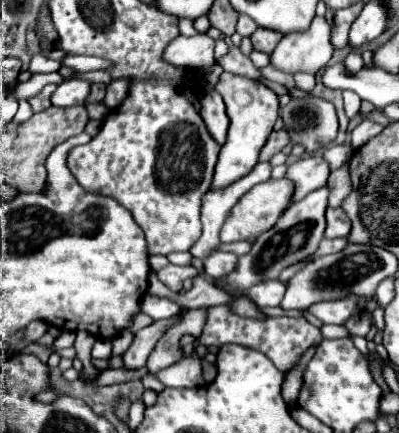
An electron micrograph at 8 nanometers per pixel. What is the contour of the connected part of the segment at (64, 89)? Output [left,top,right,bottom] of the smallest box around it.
[51,78,91,108]

